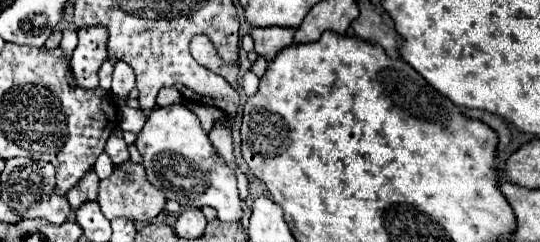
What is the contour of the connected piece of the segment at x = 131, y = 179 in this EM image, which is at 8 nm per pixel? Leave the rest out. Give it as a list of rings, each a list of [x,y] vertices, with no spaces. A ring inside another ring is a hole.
[[[127,159],[125,163],[115,165],[113,173],[99,183],[97,201],[99,201],[101,211],[107,219],[125,217],[125,219],[131,219],[131,221],[151,221],[153,217],[157,217],[163,211],[165,195],[155,185],[151,185],[147,181],[145,169],[143,169],[141,163],[133,163],[131,159]]]

